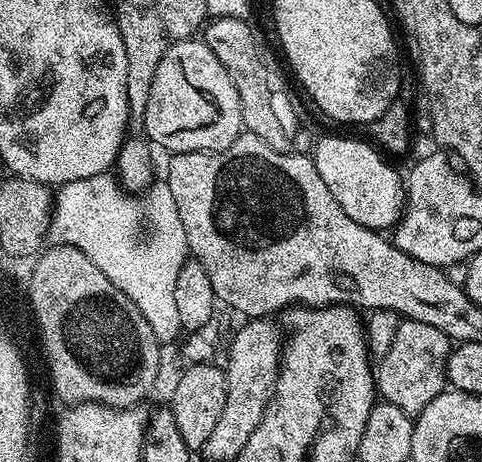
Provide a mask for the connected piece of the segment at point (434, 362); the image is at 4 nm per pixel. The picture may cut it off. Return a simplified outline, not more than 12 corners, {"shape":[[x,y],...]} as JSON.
{"shape":[[400,320],[375,384],[412,419],[448,388],[453,342]]}

